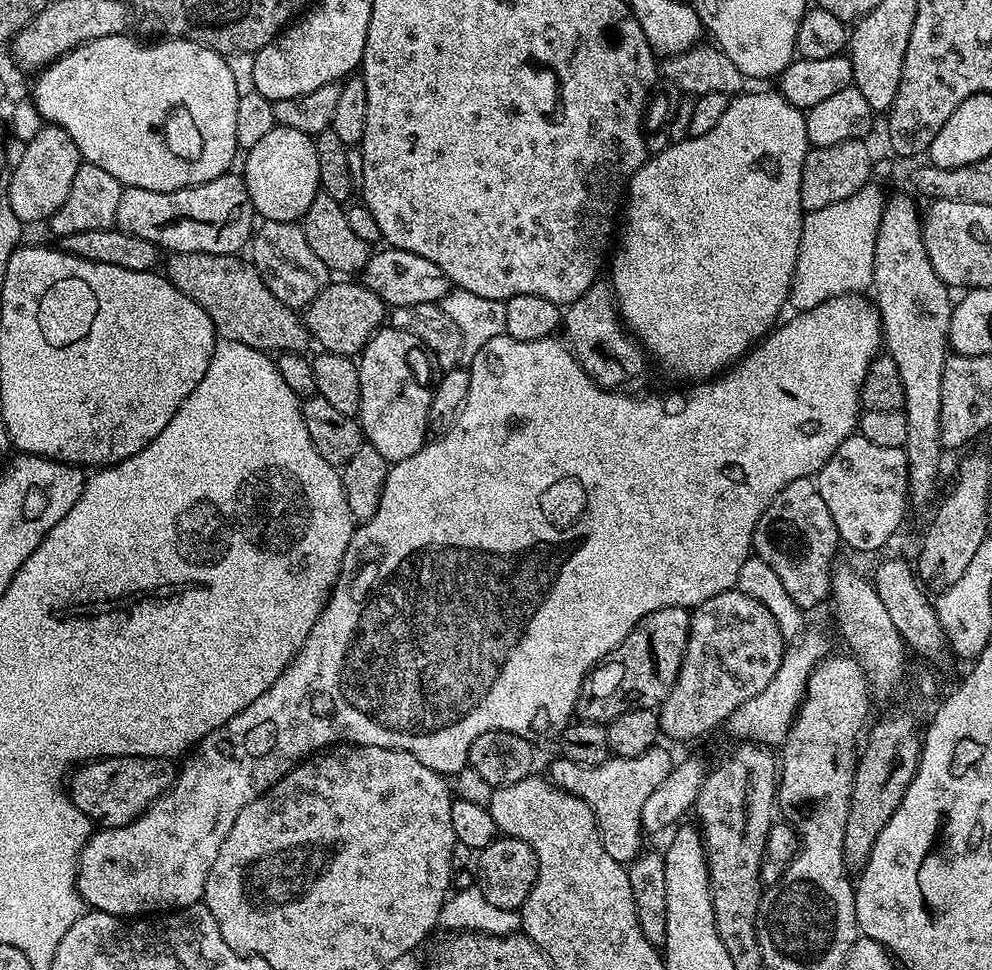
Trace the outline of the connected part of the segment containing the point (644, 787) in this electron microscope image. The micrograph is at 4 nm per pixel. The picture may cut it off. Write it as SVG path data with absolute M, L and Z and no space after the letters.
M657 746L634 758L617 756L597 768L583 768L574 762L557 758L552 764L550 778L553 783L582 798L596 813L600 825L600 837L604 839L606 854L621 862L631 862L640 855L640 815L646 800L658 789L662 780L673 772L674 759L663 746Z

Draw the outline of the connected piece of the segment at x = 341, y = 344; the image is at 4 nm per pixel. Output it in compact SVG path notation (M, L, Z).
M332 282L321 289L314 298L314 302L308 304L306 323L311 339L315 343L317 340L323 351L356 358L385 323L384 311L386 311L384 299L364 287L363 283L335 284Z

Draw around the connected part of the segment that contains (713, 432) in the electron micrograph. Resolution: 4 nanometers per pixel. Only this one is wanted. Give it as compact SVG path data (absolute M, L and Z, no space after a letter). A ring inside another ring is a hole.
M860 294L834 296L826 302L814 306L810 310L792 314L792 317L790 317L788 321L785 319L783 323L773 328L751 351L741 356L735 364L721 372L720 375L715 377L711 382L697 383L695 387L693 387L696 389L685 398L684 405L682 405L680 409L664 408L663 402L656 396L623 396L623 391L601 388L591 376L586 374L583 363L577 359L567 343L565 343L563 339L556 340L557 337L555 335L547 336L546 338L535 340L534 342L518 342L506 334L498 338L490 338L490 342L486 342L486 346L482 346L482 350L478 350L478 354L471 357L470 367L468 368L468 373L470 374L470 390L466 394L466 402L463 408L460 409L460 415L456 417L456 422L448 431L447 436L441 436L433 439L431 442L425 443L424 448L418 450L418 454L414 454L405 460L395 461L395 463L389 467L388 478L382 490L382 502L378 506L374 518L363 521L363 523L353 531L352 537L350 538L350 546L346 546L346 554L344 555L344 564L340 568L340 576L336 579L336 585L332 587L332 594L324 606L324 611L321 612L319 618L314 622L314 626L310 630L306 642L300 647L300 652L293 658L291 664L284 669L284 673L281 674L262 695L258 698L254 698L254 702L250 706L246 706L241 712L234 714L234 718L230 718L226 721L221 728L215 728L213 732L206 734L198 745L199 751L202 750L204 753L202 753L193 764L188 764L185 768L182 768L183 775L185 772L188 776L200 776L200 780L204 784L188 784L184 789L180 789L180 786L173 787L171 792L165 792L156 803L152 804L151 807L142 813L132 824L127 824L121 828L104 828L103 830L93 831L88 843L84 845L83 851L80 852L80 862L78 865L78 887L85 905L91 906L95 911L105 912L111 916L136 918L141 914L156 914L161 910L190 908L194 904L201 903L204 899L206 878L214 866L214 858L218 858L218 850L222 850L222 842L226 842L226 838L230 834L230 830L234 826L238 814L242 814L242 810L250 801L257 800L261 794L267 792L269 788L277 784L290 769L307 760L309 756L327 749L329 746L336 746L343 742L346 744L365 744L366 746L397 748L400 752L409 752L411 756L416 756L422 763L426 766L430 766L438 773L455 774L463 770L468 764L468 751L474 742L474 738L478 738L487 732L513 732L519 736L526 737L544 736L547 732L553 732L553 734L563 732L566 725L573 723L576 703L580 697L580 688L584 684L584 677L587 676L604 657L609 656L609 654L623 642L630 634L630 630L634 630L634 626L637 622L639 622L643 616L649 616L652 612L657 612L663 608L686 608L691 610L695 608L696 605L706 602L710 598L714 598L714 594L729 592L731 588L737 587L736 579L738 578L738 574L742 570L742 566L745 562L749 560L750 553L753 551L752 531L756 529L758 518L762 518L766 506L770 506L770 502L774 497L790 482L794 482L803 476L815 477L822 465L830 458L830 454L834 454L834 450L838 450L838 446L847 436L853 435L853 433L857 431L858 417L862 411L862 405L860 403L862 382L866 378L868 367L872 365L872 361L876 359L882 348L880 313L871 299L863 300L862 297L863 295ZM219 780L220 792L218 789L211 788L211 786L208 785L208 783L216 784Z

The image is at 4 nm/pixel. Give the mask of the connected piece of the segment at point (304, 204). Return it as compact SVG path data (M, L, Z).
M274 127L253 148L247 149L242 175L257 213L264 220L282 223L299 221L321 191L318 154L313 137L302 130Z

